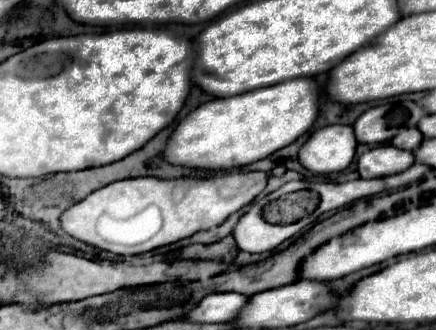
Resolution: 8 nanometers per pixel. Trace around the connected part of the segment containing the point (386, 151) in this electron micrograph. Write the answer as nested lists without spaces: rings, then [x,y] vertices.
[[[380,144],[358,158],[358,172],[362,178],[382,178],[388,174],[400,174],[412,164],[416,164],[414,152],[392,144]]]

